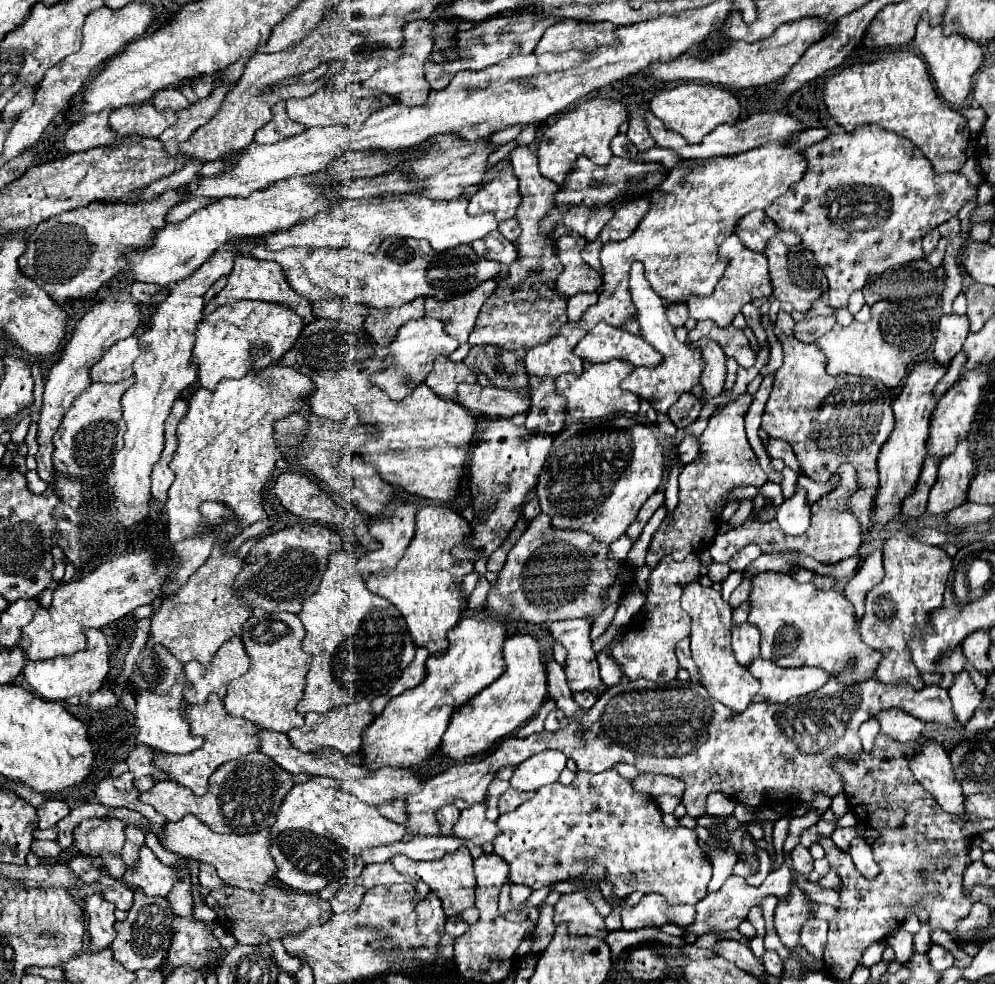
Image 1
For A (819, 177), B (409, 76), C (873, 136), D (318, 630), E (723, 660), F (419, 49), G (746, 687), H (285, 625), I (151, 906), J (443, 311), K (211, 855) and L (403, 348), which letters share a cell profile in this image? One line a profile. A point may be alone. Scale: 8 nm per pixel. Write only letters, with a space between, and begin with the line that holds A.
A C
B F
D
E G
H
I
J
K
L

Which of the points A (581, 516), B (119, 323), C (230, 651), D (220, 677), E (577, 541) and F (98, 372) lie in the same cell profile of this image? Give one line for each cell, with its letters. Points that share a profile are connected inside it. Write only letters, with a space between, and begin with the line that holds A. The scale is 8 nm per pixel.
A
B
C D
E
F

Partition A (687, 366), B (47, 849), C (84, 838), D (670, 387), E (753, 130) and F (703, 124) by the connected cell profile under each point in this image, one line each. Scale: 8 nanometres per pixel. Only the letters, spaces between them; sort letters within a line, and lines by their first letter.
A D
B
C
E
F

